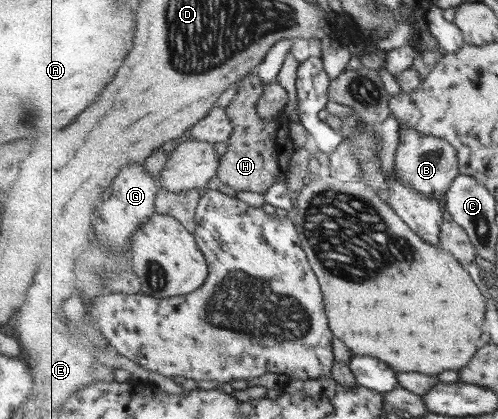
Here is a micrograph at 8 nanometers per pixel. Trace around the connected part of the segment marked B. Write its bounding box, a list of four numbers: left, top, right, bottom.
[395,128,460,199]

